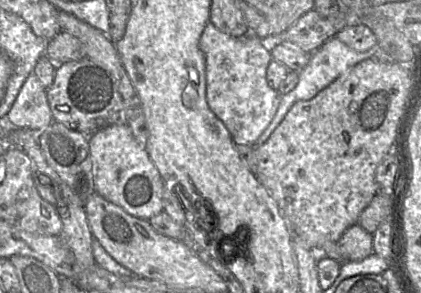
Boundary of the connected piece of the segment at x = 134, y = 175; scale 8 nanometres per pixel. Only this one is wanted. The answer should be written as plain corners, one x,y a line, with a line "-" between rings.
128,124
104,127
89,139
89,157
92,164
94,193
103,199
121,207
129,215
150,220
162,211
163,179
150,160
147,152
138,144

